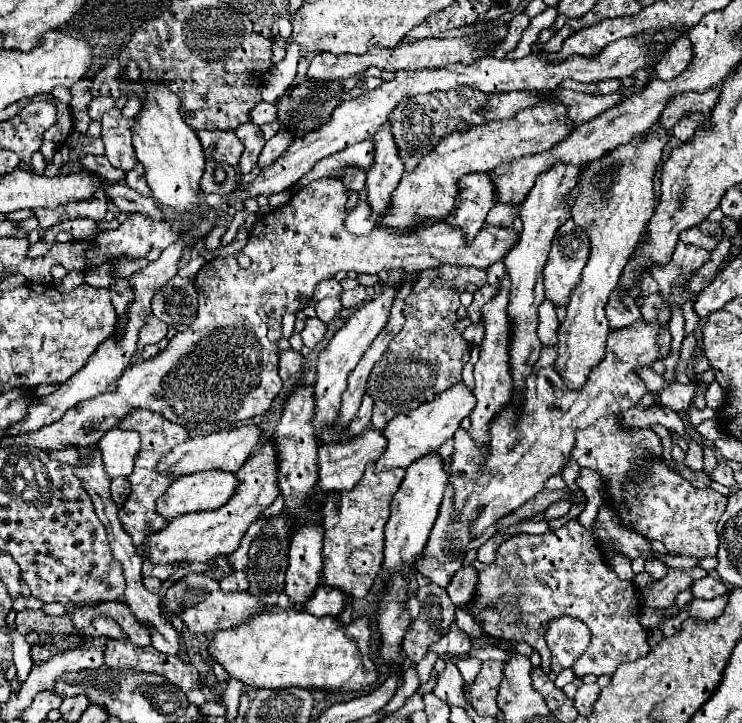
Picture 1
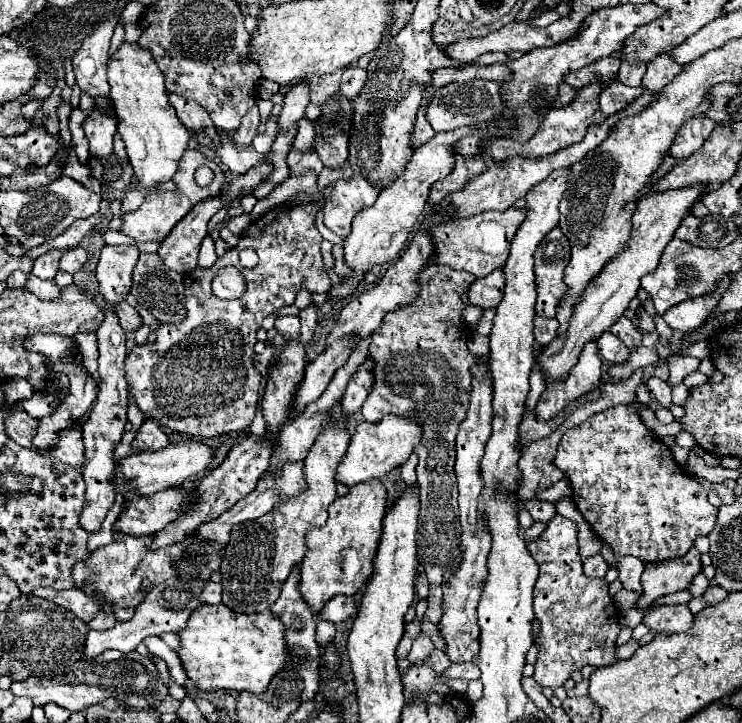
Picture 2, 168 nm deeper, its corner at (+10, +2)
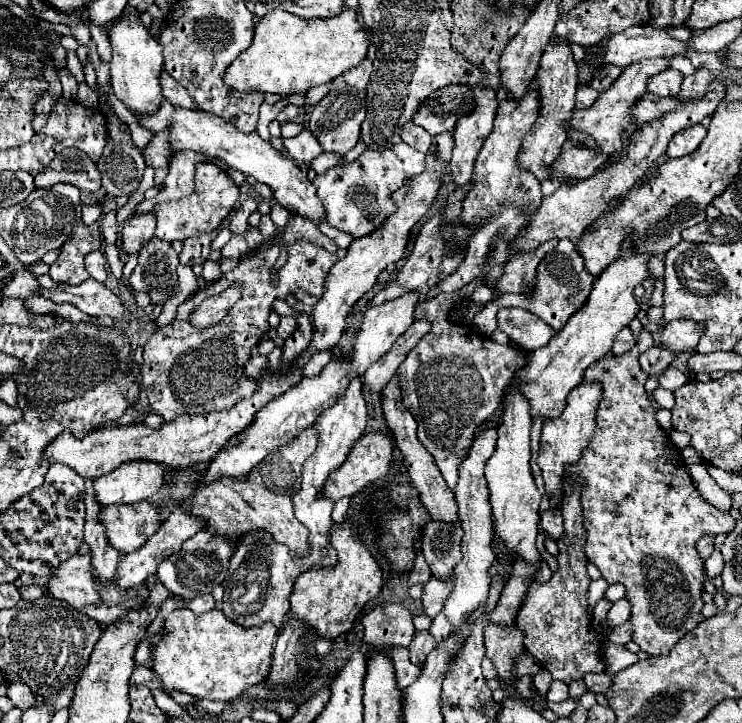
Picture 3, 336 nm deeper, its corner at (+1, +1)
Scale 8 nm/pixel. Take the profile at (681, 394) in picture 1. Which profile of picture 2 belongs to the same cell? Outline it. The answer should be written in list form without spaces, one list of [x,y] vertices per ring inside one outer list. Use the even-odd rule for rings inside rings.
[[[675,355],[675,357],[667,359],[667,365],[669,365],[669,371],[671,371],[667,383],[673,387],[673,385],[681,383],[691,371],[695,371],[699,367],[699,359],[687,357],[687,355]]]

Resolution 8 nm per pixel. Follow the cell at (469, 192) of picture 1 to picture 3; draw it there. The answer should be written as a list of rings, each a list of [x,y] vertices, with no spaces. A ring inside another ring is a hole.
[[[474,86],[474,100],[478,100],[478,108],[474,108],[470,116],[458,120],[452,132],[456,146],[450,160],[450,172],[458,186],[470,180],[474,156],[478,156],[478,148],[482,148],[486,136],[492,132],[498,110],[496,92],[488,86]]]

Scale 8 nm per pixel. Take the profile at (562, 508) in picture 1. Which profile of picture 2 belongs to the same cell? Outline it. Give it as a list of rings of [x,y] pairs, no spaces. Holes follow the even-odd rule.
[[[531,499],[531,501],[525,503],[525,507],[529,509],[529,513],[531,513],[531,517],[533,517],[535,521],[543,521],[543,523],[547,523],[547,521],[549,521],[551,517],[555,517],[555,513],[557,513],[555,503],[551,503],[551,501],[541,501],[541,499]]]

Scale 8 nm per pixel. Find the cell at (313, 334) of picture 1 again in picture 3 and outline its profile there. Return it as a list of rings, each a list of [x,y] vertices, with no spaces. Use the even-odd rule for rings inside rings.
[[[282,316],[280,324],[276,326],[276,332],[280,338],[288,338],[296,330],[296,320],[292,316]]]

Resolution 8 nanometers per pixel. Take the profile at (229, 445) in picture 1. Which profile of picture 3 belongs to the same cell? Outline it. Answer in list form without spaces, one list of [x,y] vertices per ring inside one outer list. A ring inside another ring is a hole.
[[[132,462],[94,480],[94,500],[100,506],[134,504],[150,498],[166,484],[166,466]]]

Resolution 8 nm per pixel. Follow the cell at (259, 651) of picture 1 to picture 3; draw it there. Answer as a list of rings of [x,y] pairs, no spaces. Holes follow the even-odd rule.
[[[182,608],[168,614],[162,628],[166,628],[166,636],[152,644],[150,666],[166,694],[186,692],[194,698],[232,700],[262,682],[270,672],[270,656],[276,640],[276,628],[270,622],[258,628],[242,628],[230,622],[220,610],[196,614]]]

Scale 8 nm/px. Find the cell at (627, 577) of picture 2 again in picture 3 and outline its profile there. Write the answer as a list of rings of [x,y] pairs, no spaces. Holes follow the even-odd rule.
[[[622,598],[608,610],[608,626],[620,626],[628,620],[628,616],[630,616],[630,602]]]

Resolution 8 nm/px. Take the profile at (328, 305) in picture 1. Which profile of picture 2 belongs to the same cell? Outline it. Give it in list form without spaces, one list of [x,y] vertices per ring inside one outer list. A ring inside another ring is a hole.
[[[315,303],[307,305],[305,309],[301,309],[299,319],[301,319],[301,343],[311,343],[311,337],[313,337],[315,325],[317,325],[317,309],[315,309]]]

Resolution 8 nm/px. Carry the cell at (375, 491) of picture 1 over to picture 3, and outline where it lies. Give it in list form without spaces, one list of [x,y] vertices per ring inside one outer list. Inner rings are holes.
[[[342,522],[330,530],[330,544],[338,552],[338,564],[334,568],[308,570],[298,576],[290,594],[288,618],[298,618],[314,628],[320,638],[334,640],[354,626],[362,608],[380,592],[382,570],[350,522]]]

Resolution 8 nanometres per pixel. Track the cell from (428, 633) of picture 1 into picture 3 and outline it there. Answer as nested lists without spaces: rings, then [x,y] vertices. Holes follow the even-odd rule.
[[[416,632],[412,644],[408,646],[408,650],[410,650],[410,662],[422,668],[426,656],[428,656],[434,648],[436,648],[436,640],[432,638],[430,632]]]

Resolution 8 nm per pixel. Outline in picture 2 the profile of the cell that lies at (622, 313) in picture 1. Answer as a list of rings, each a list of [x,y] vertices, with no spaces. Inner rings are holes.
[[[621,315],[615,325],[611,327],[611,333],[617,335],[629,349],[635,349],[639,343],[641,343],[641,333],[639,329],[633,325],[631,319],[627,319],[625,315]]]

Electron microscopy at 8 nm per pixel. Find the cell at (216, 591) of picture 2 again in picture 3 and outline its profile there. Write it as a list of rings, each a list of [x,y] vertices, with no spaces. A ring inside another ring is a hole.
[[[204,594],[204,596],[198,596],[198,598],[190,600],[186,606],[194,612],[208,612],[208,610],[214,608],[214,598],[212,598],[212,594]]]

